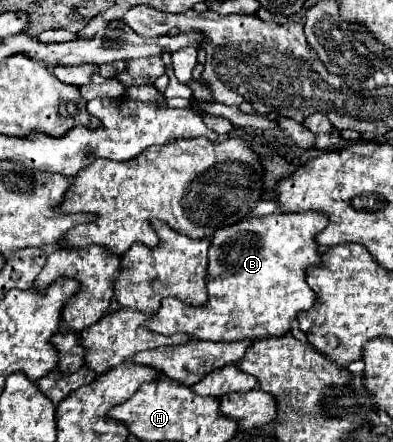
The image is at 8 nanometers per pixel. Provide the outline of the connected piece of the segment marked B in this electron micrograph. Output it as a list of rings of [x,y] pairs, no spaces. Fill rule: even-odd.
[[[297,212],[297,214],[269,214],[263,218],[245,218],[233,226],[225,226],[213,234],[209,248],[207,266],[207,294],[209,300],[203,306],[188,306],[173,297],[163,298],[161,308],[151,314],[145,322],[147,330],[157,334],[187,334],[193,340],[205,342],[239,342],[239,340],[261,340],[271,336],[281,336],[289,332],[289,324],[295,320],[297,312],[309,310],[315,302],[315,294],[305,282],[307,266],[315,266],[321,258],[315,236],[325,228],[325,214]]]

